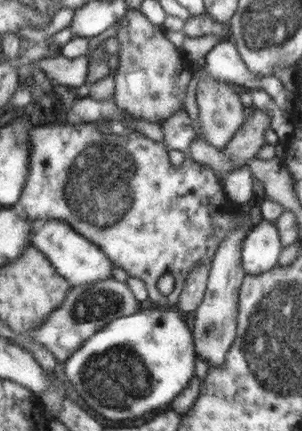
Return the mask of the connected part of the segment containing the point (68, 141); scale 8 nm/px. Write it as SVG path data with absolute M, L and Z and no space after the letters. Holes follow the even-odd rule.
M65 121L65 123L54 122L43 126L36 126L32 130L31 173L28 176L27 186L23 190L23 196L20 198L19 203L29 218L42 220L50 218L68 224L72 230L90 241L90 243L96 245L112 261L113 267L120 267L129 277L141 279L144 282L148 299L156 303L159 307L174 306L177 303L178 295L183 289L183 283L186 281L188 273L191 273L192 266L196 266L200 261L204 262L204 264L210 263L212 257L218 251L216 247L219 247L228 235L226 229L230 227L230 223L234 221L234 217L238 217L236 209L232 209L228 205L228 201L224 199L224 193L222 193L216 177L212 175L212 169L210 167L197 163L187 155L184 161L180 163L180 167L174 167L174 165L168 163L168 157L166 157L166 151L164 151L164 145L162 143L148 139L142 133L135 130L122 136L111 132L101 133L96 127L96 124L90 122L78 124L68 123L68 121ZM162 275L172 275L172 279L174 279L172 291L167 295L160 293L156 288L156 281Z

